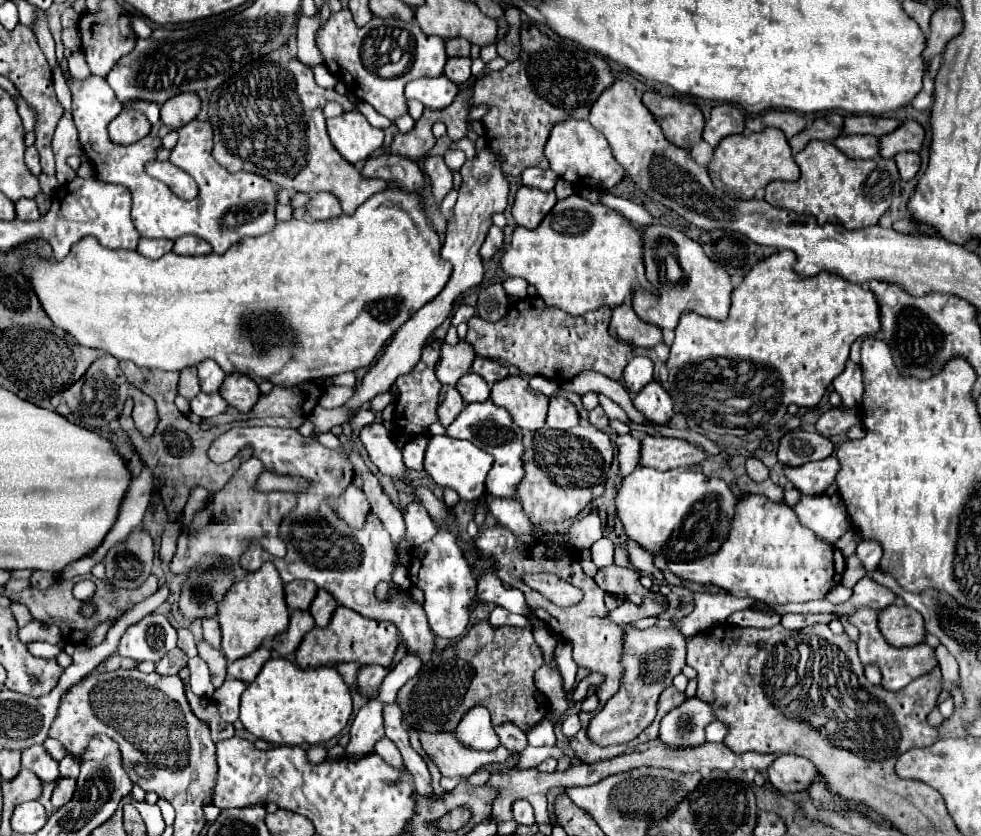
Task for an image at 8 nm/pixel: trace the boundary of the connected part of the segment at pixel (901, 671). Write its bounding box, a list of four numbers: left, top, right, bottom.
[850,610,936,690]

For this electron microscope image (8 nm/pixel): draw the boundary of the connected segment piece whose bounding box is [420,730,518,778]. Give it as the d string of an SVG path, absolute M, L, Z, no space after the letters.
M420 732L420 744L426 756L438 766L442 776L470 776L486 764L492 762L508 762L508 758L516 756L518 752L506 750L498 746L492 754L468 750L460 740L454 738L450 732Z

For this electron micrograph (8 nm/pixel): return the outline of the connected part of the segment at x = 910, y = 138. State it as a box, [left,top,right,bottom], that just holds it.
[880,122,924,158]

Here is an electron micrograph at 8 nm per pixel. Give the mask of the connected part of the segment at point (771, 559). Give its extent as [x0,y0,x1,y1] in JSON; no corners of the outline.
[668,494,844,604]

